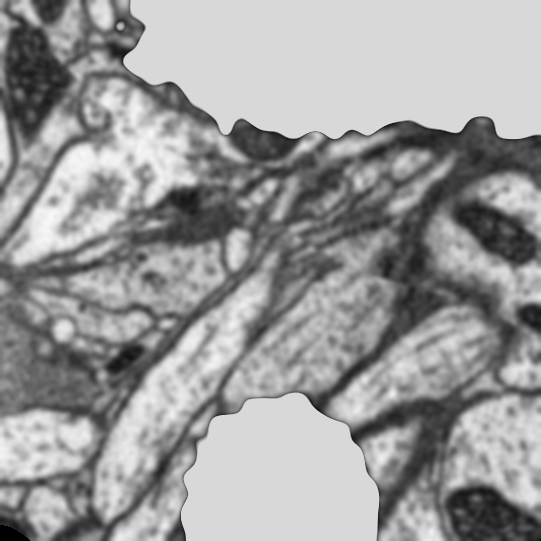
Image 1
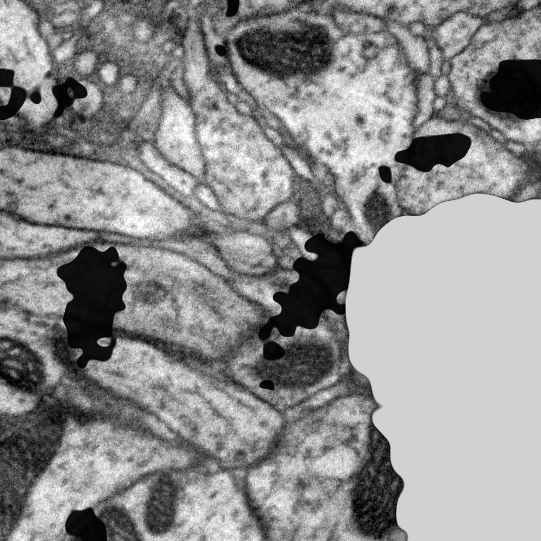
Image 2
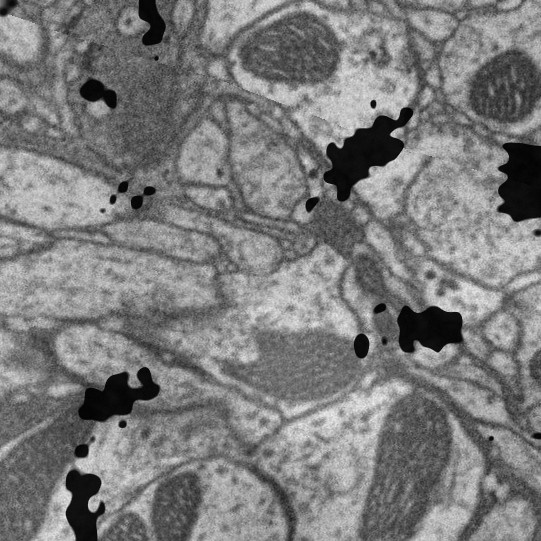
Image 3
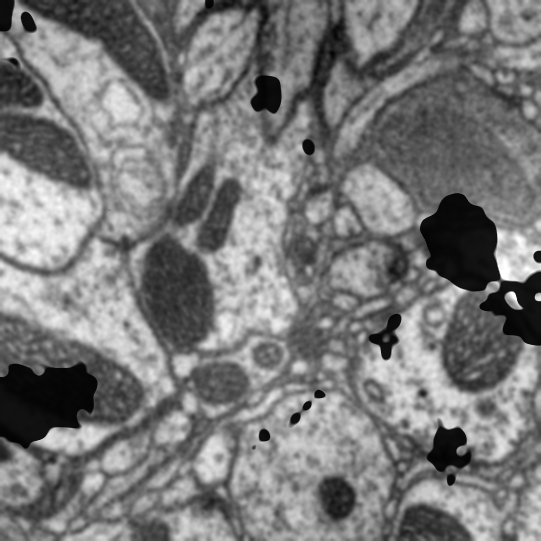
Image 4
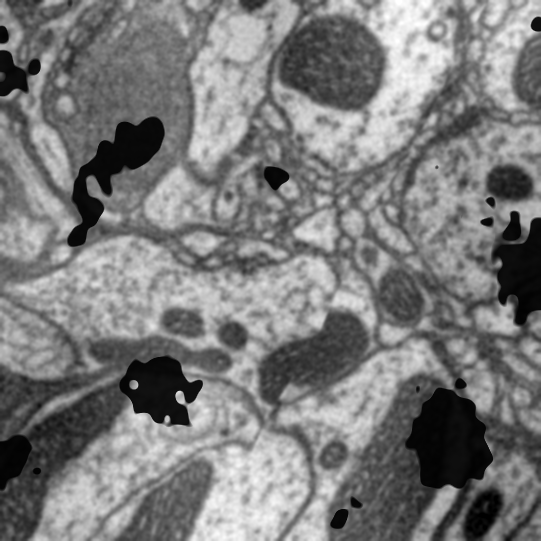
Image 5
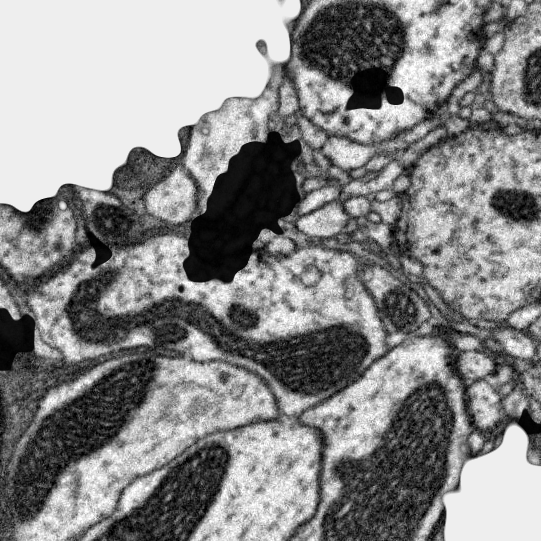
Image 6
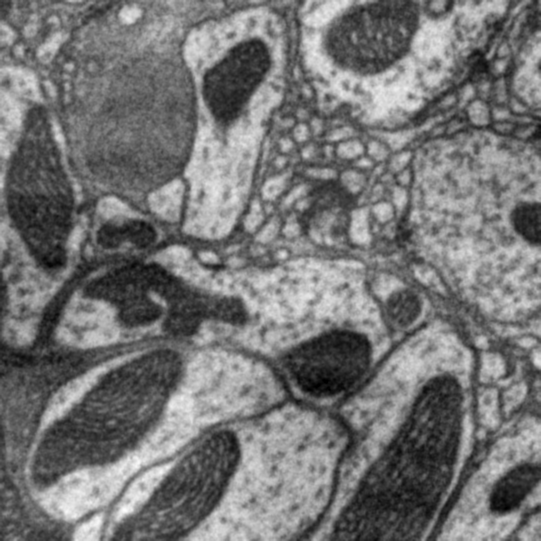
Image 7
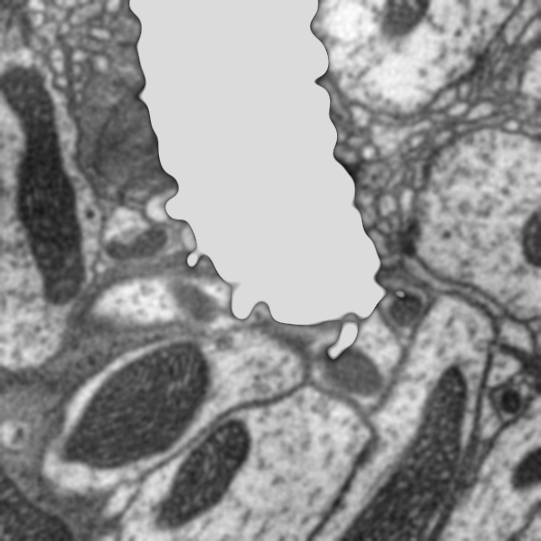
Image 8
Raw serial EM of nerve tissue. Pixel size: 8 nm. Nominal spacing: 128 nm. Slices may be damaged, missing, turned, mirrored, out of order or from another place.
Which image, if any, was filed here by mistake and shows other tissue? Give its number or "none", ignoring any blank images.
none

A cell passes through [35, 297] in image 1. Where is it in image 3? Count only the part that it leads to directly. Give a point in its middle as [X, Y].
[201, 157]

